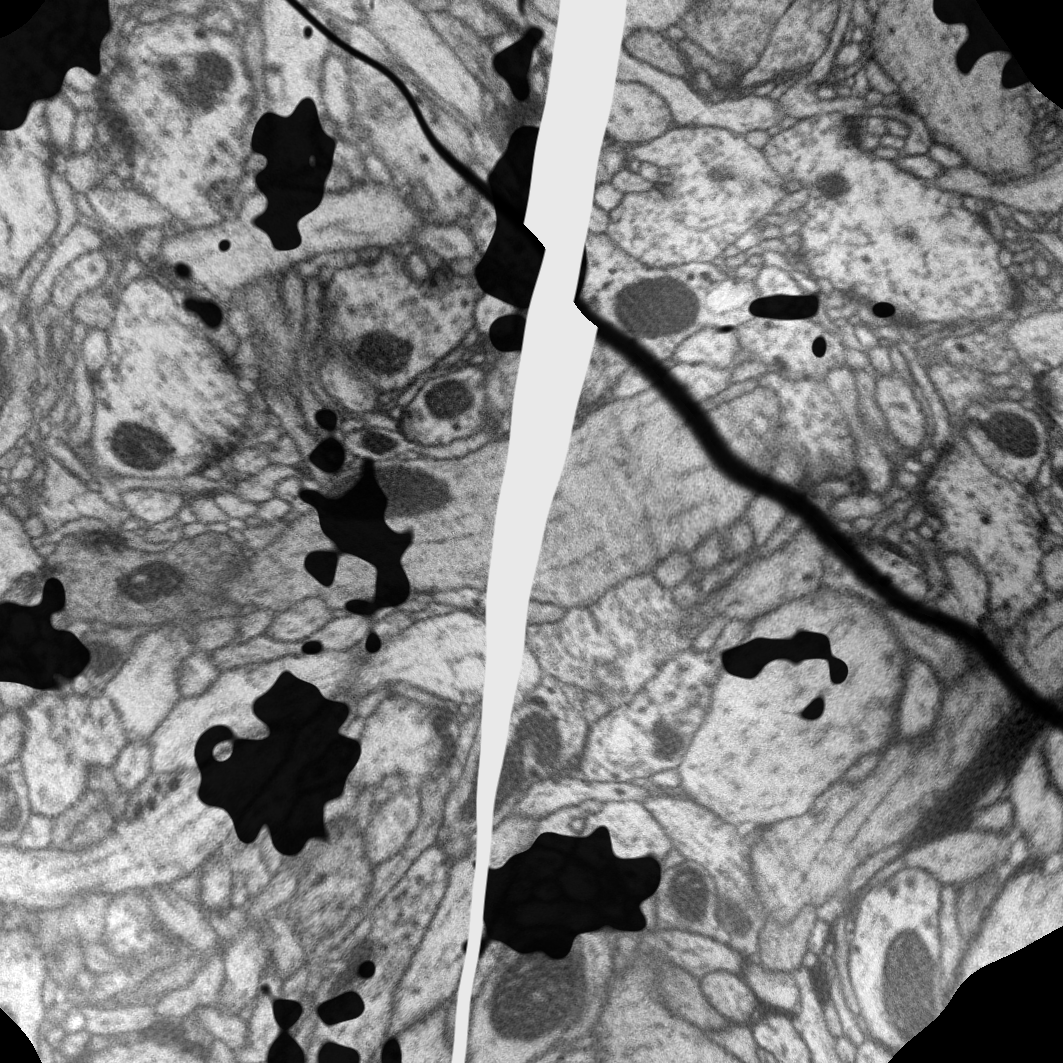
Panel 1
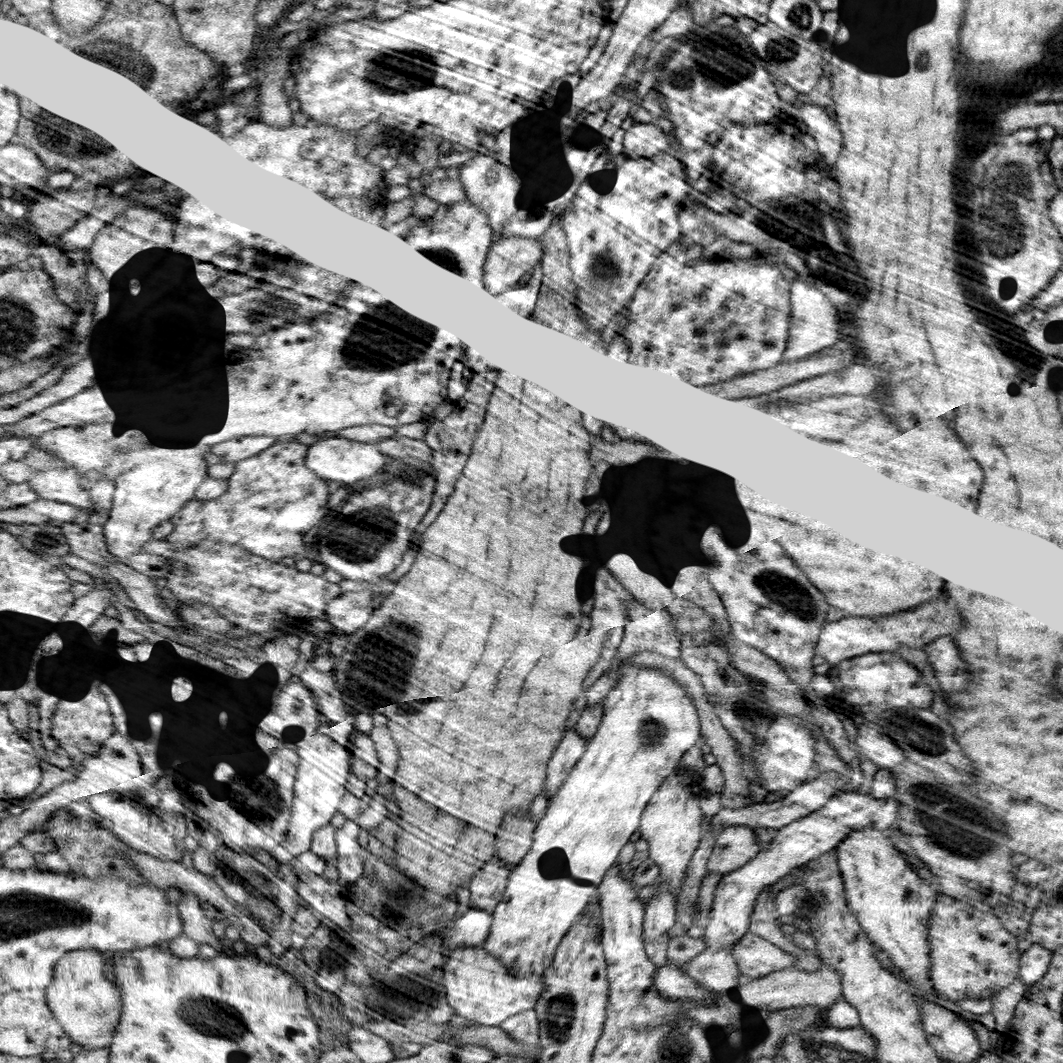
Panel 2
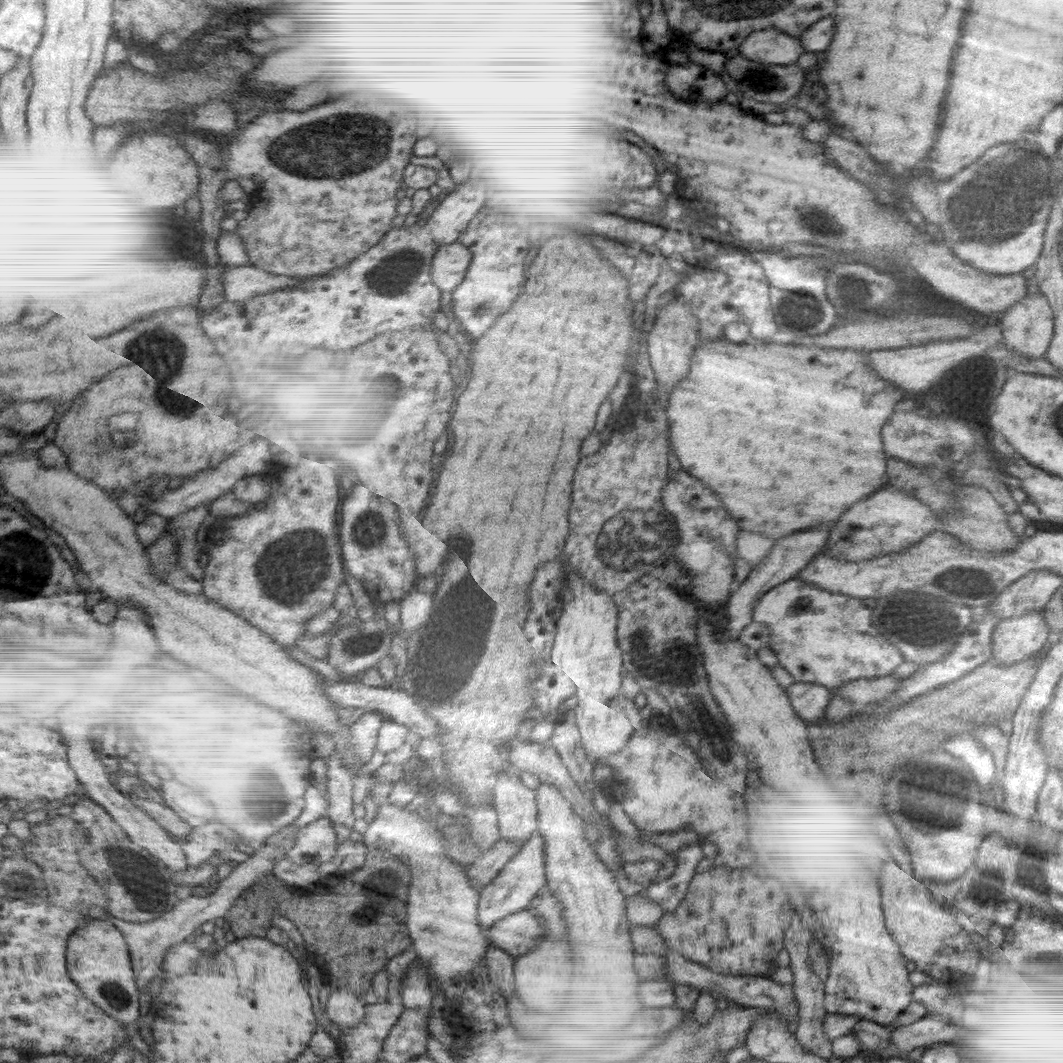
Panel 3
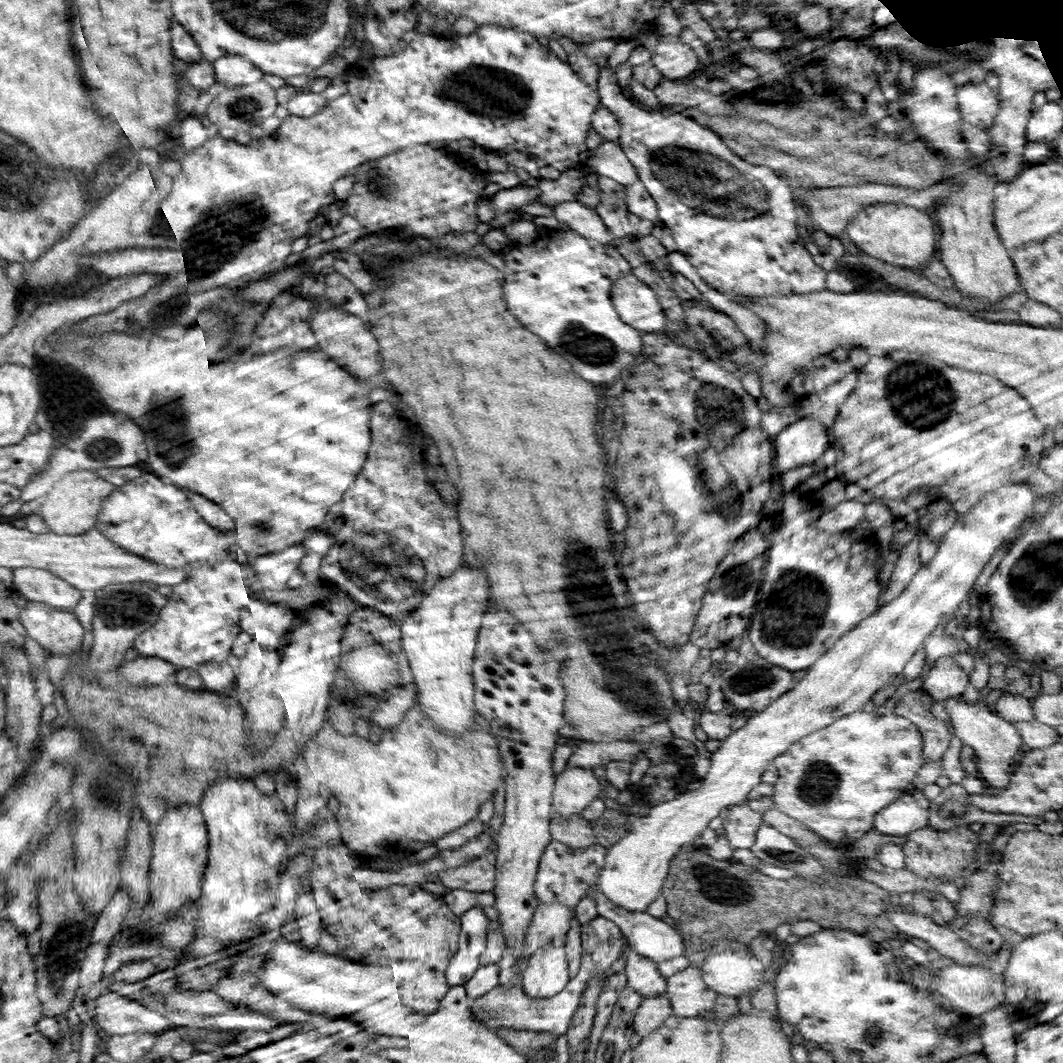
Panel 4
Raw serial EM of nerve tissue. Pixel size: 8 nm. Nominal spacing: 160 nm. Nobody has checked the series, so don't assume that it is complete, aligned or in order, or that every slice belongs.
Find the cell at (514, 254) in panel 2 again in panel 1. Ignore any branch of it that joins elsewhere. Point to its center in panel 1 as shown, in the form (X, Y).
(715, 345)

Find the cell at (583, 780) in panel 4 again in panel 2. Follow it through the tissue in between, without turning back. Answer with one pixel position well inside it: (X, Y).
(515, 837)

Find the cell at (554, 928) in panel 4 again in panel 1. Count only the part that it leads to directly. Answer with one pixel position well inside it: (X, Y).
(197, 676)

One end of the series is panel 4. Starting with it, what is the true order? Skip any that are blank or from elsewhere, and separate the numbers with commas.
4, 3, 1, 2

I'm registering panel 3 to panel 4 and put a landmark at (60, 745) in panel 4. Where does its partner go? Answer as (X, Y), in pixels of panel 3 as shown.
(994, 760)

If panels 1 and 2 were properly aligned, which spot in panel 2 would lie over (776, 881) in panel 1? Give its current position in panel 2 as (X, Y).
(1042, 528)

